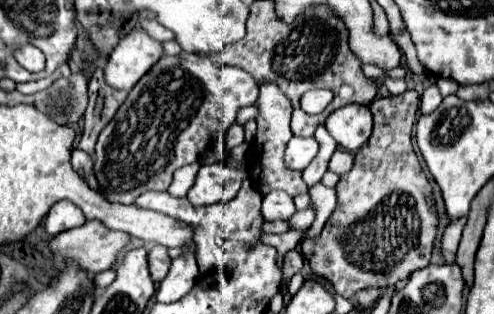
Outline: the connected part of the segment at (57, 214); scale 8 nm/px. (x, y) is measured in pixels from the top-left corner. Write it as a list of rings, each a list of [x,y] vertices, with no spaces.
[[[58,201],[46,215],[46,221],[44,221],[44,227],[50,235],[58,235],[62,231],[68,231],[68,229],[74,229],[74,227],[80,227],[84,225],[84,213],[70,201]]]

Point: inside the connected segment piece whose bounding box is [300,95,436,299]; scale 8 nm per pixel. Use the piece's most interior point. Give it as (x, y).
(382, 230)

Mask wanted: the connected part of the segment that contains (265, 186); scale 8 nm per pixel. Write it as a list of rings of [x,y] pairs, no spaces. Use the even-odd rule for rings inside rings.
[[[265,82],[259,84],[259,95],[256,103],[258,103],[258,109],[260,109],[260,113],[256,117],[258,133],[256,133],[256,137],[254,137],[254,141],[250,145],[250,153],[252,153],[252,159],[256,163],[248,163],[250,171],[254,171],[254,179],[252,181],[256,183],[260,193],[268,193],[272,189],[282,189],[288,195],[306,193],[308,185],[302,179],[302,171],[292,171],[284,163],[284,151],[286,151],[286,145],[288,145],[290,137],[292,137],[292,129],[290,129],[292,105],[290,105],[290,101],[276,87],[276,83]],[[256,167],[258,167],[258,171],[256,171]]]

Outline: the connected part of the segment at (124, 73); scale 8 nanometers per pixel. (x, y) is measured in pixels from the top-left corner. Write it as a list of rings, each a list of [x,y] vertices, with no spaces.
[[[134,29],[130,35],[124,35],[110,53],[104,67],[104,79],[116,89],[130,91],[162,55],[164,47],[160,41],[152,39],[144,29]]]

